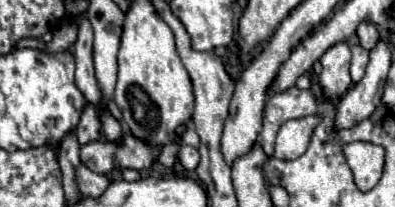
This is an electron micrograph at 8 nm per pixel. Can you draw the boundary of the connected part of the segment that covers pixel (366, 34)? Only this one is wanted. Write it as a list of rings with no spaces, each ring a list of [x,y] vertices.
[[[361,24],[357,28],[357,36],[359,36],[359,42],[365,50],[373,50],[379,42],[379,30],[375,24]]]

